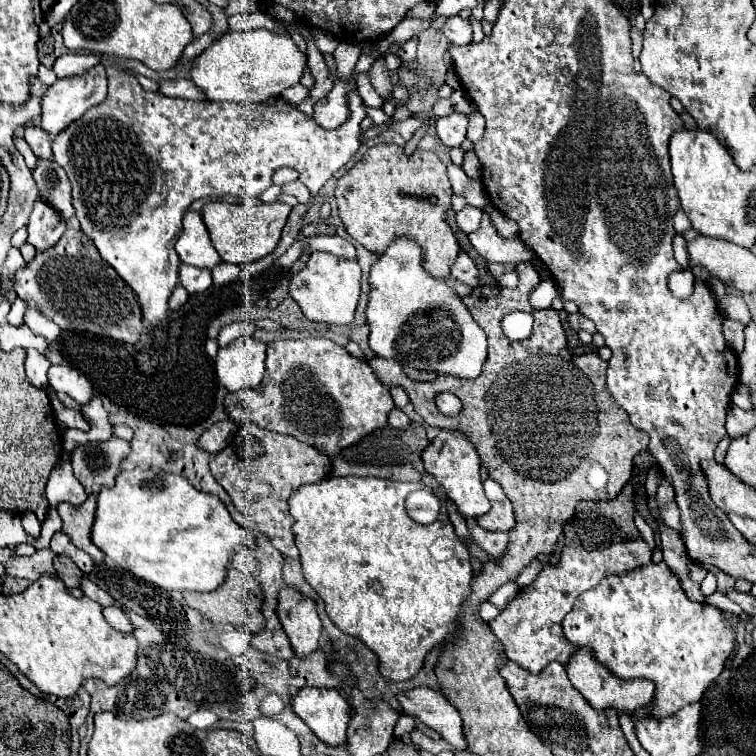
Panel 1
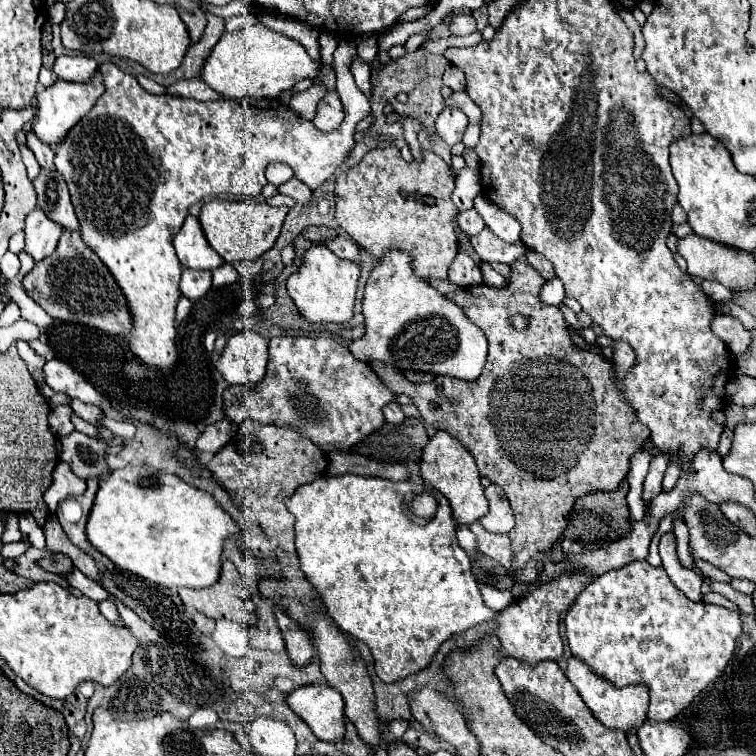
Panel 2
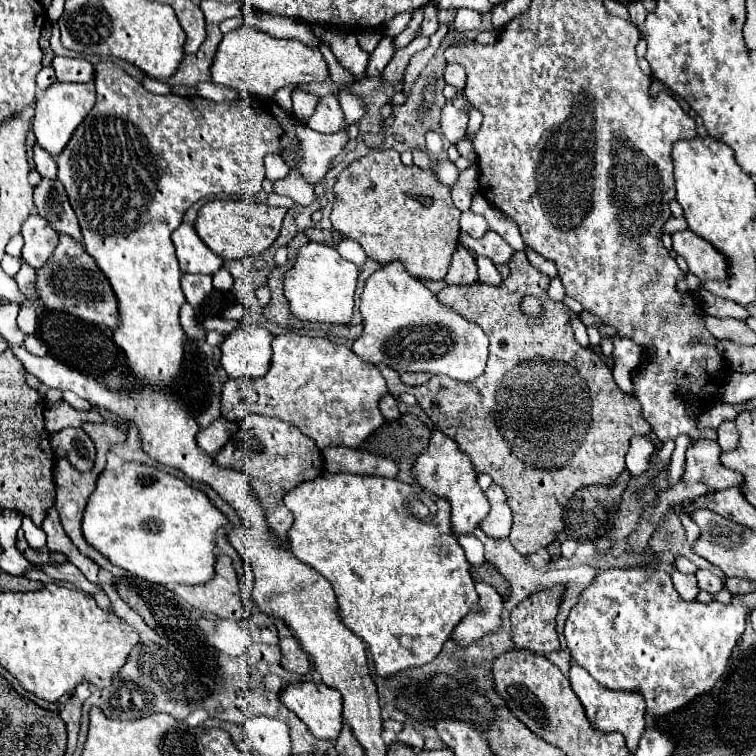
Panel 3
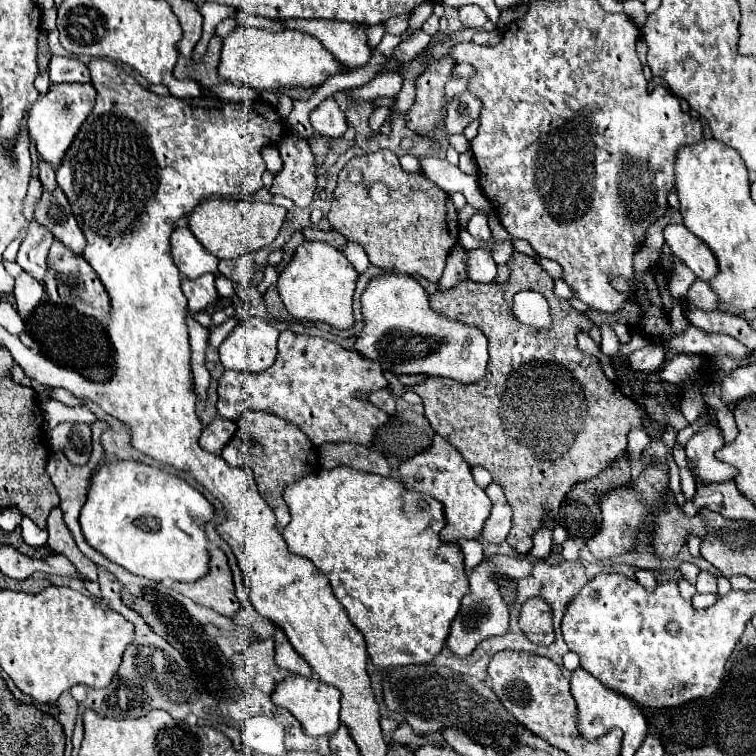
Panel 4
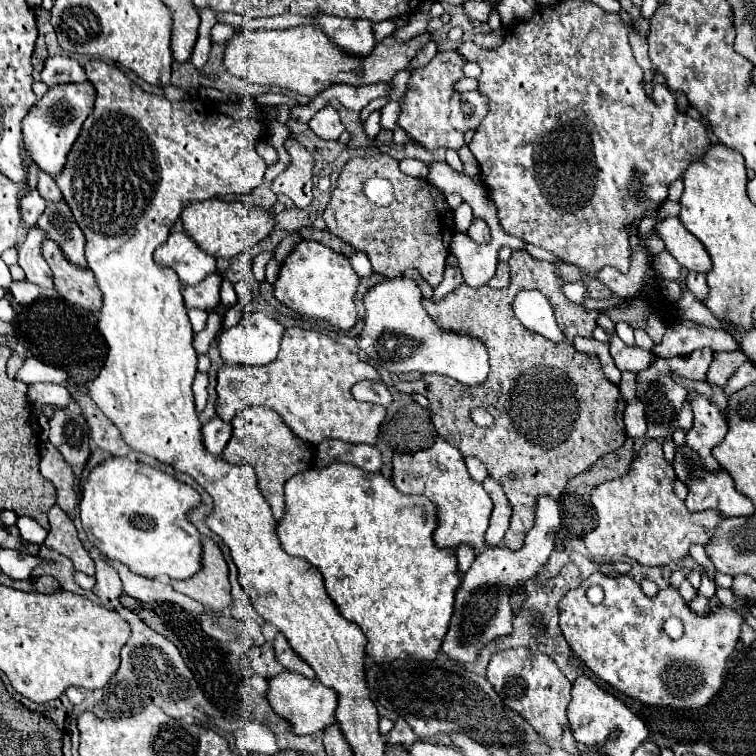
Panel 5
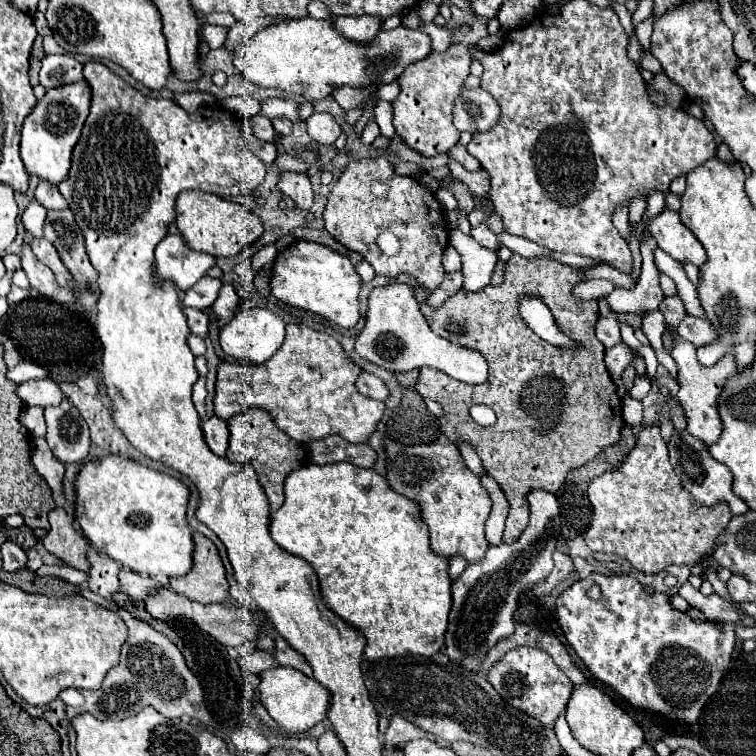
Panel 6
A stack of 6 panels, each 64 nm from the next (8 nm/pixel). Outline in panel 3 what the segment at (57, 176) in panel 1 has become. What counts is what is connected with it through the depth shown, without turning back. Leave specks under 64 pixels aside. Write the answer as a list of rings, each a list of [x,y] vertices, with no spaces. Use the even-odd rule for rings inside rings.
[[[42,178],[40,184],[34,188],[34,204],[38,208],[38,214],[44,216],[56,232],[70,234],[78,242],[82,242],[76,214],[68,202],[68,194],[60,180]]]

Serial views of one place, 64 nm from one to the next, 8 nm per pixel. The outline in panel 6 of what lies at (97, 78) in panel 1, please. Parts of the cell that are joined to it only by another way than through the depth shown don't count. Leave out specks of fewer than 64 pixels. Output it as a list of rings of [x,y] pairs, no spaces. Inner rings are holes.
[[[84,80],[52,88],[44,94],[42,100],[38,100],[34,110],[26,116],[22,124],[20,156],[28,174],[36,174],[40,176],[40,180],[48,180],[52,184],[58,184],[68,176],[72,148],[80,138],[84,120],[90,110],[90,102],[92,102],[92,90]]]

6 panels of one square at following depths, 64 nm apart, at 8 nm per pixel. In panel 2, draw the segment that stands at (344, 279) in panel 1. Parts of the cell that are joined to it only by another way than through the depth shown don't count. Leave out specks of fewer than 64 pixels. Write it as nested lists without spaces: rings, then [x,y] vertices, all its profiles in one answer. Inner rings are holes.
[[[312,244],[312,248],[304,256],[300,270],[286,280],[286,288],[288,288],[290,298],[296,304],[298,312],[308,322],[346,324],[352,318],[358,278],[360,278],[360,266],[356,262],[338,258],[322,244]]]

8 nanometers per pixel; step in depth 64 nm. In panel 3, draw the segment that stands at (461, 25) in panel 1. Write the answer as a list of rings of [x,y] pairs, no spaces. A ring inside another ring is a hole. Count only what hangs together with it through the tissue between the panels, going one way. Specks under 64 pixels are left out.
[[[458,10],[456,20],[454,20],[454,30],[458,32],[470,32],[476,30],[480,26],[480,14],[472,12],[472,10]]]

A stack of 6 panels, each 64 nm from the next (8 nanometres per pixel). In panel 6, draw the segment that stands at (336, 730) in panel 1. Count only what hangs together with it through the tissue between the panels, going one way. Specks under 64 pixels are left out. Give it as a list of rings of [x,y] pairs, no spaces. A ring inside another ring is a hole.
[[[284,666],[274,668],[274,670],[266,670],[260,674],[260,678],[262,678],[262,684],[260,684],[262,704],[266,706],[268,714],[286,732],[302,734],[302,732],[306,732],[326,720],[326,714],[332,704],[332,692],[328,688],[324,688],[320,682],[316,682],[314,678],[308,678],[302,672],[298,672],[294,668],[284,668]]]

